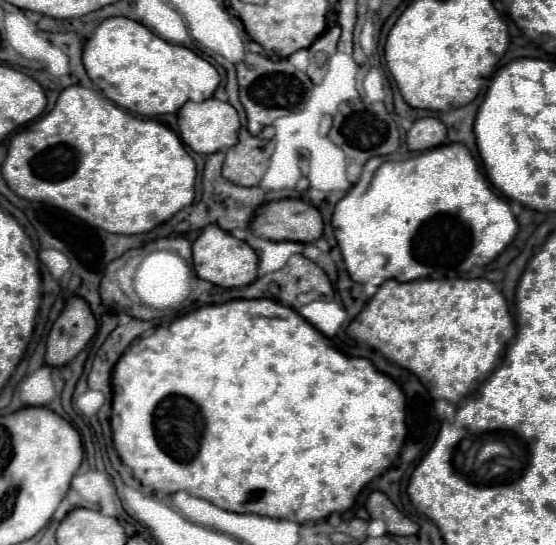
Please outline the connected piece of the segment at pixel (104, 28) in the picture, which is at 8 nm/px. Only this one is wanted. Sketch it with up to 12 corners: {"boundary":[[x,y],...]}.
{"boundary":[[125,16],[83,48],[91,82],[141,116],[211,98],[213,64]]}

